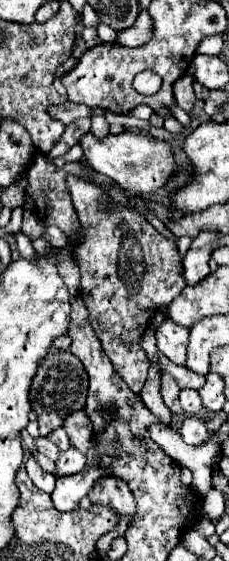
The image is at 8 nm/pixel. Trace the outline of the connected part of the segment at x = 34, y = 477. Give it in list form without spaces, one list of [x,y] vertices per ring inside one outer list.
[[[32,456],[26,460],[26,470],[28,470],[28,476],[36,488],[40,488],[42,492],[48,492],[48,494],[54,490],[56,478],[50,472],[46,472]]]

